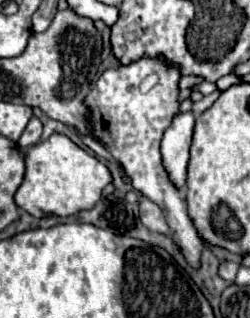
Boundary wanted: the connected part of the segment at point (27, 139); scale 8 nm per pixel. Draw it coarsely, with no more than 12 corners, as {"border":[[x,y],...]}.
{"border":[[32,116],[18,140],[20,148],[36,144],[42,134],[42,122]]}

